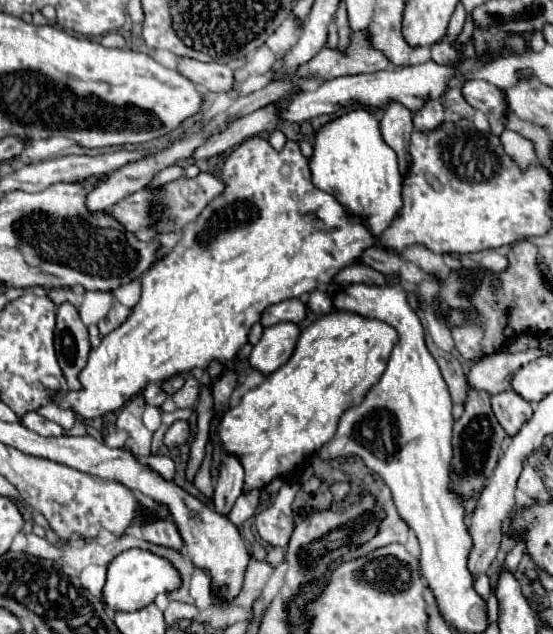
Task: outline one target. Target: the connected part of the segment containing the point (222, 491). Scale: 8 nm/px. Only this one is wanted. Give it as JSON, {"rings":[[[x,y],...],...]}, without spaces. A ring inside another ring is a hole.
{"rings":[[[228,455],[216,479],[214,511],[228,517],[230,509],[234,507],[234,501],[242,495],[242,485],[244,485],[244,469],[236,457]]]}

